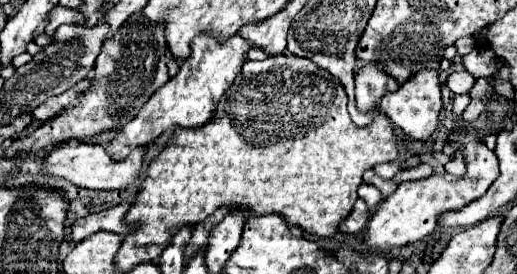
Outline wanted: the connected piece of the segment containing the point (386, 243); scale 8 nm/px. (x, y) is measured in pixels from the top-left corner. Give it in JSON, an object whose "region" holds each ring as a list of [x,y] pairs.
{"region":[[[465,125],[467,133],[455,133],[455,147],[457,151],[463,151],[465,163],[467,163],[467,173],[455,181],[449,181],[445,177],[427,177],[421,181],[409,181],[401,183],[393,195],[383,199],[379,207],[373,213],[373,219],[369,227],[363,233],[363,243],[367,245],[367,251],[373,253],[385,253],[393,247],[405,247],[411,245],[425,235],[433,233],[437,227],[437,219],[443,211],[453,211],[459,207],[465,207],[467,203],[483,197],[487,189],[493,185],[493,181],[499,177],[499,163],[493,151],[487,149],[487,145],[479,143],[477,133],[471,125]]]}

